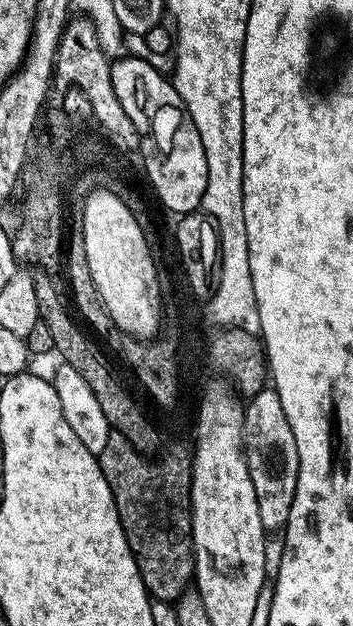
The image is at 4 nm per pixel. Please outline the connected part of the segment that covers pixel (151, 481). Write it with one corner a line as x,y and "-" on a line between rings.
112,432
104,443
104,452
96,455
100,472
112,488
112,500
136,560
140,580
151,599
174,604
191,585
194,576
194,541
186,526
187,465
176,457
158,469
146,468
145,460
136,460
132,444

